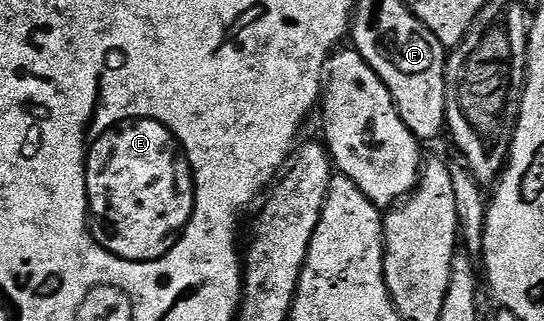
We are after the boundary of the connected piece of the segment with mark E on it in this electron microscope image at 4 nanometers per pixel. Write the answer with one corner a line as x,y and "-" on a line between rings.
151,112
146,115
126,113
123,118
109,121
84,140
86,155
83,193
83,223
86,232
104,248
120,250
120,256
132,258
170,258
174,250
194,226
199,215
199,178
188,140
177,134
169,122
157,119

